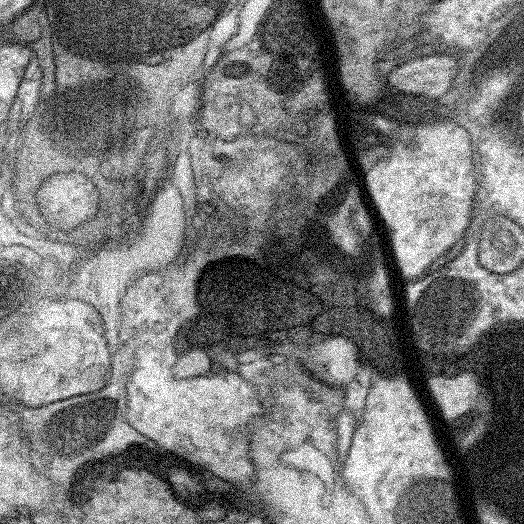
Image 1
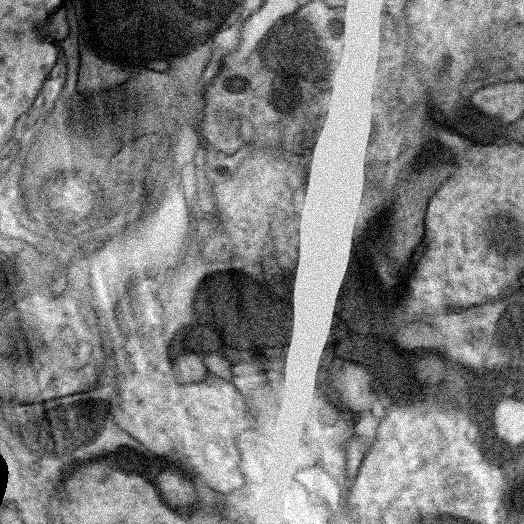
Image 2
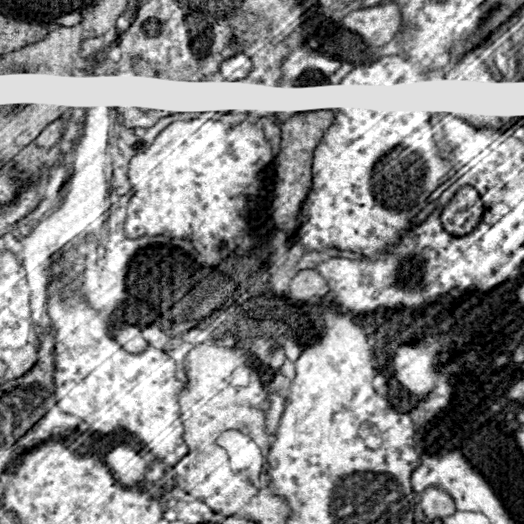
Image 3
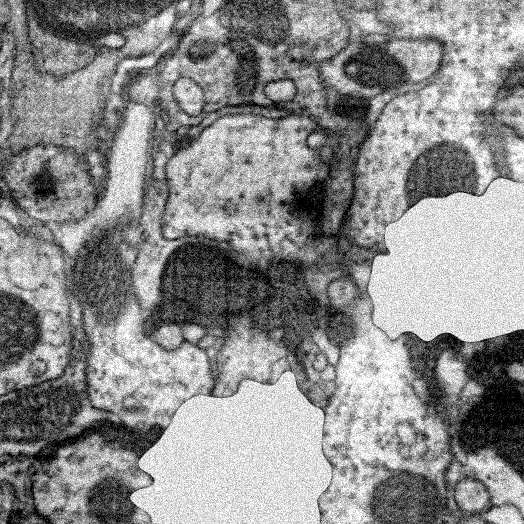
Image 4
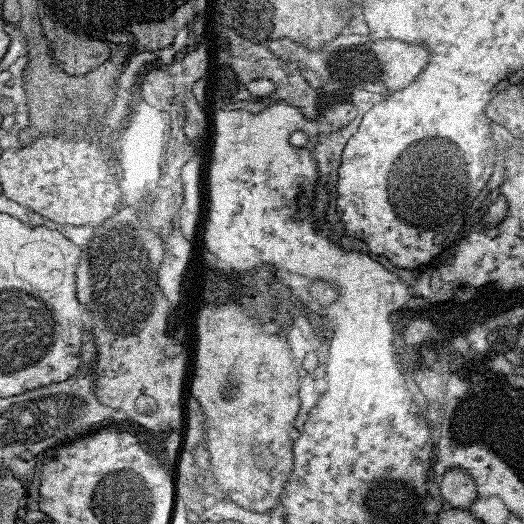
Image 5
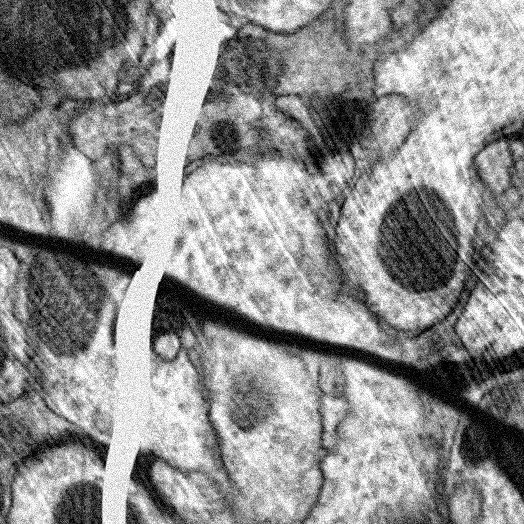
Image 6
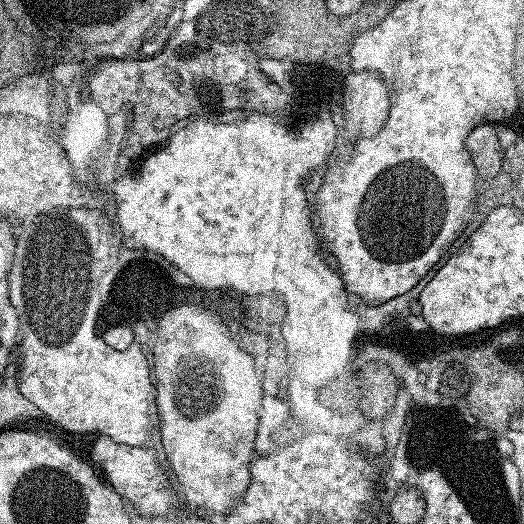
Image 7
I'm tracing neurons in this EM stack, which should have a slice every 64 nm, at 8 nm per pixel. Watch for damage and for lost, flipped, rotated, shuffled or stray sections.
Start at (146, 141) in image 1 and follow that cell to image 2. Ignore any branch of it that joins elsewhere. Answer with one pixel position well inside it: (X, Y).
(134, 158)

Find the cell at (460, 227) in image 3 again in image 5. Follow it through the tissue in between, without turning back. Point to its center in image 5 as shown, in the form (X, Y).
(495, 215)

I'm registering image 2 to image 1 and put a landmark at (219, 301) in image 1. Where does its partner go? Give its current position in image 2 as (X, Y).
(216, 311)

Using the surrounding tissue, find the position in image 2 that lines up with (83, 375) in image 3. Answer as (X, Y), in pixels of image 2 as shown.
(139, 398)

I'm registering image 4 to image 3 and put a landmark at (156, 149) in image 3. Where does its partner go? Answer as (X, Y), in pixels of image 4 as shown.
(200, 147)

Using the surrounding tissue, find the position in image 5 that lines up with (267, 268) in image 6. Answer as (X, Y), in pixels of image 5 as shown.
(272, 208)

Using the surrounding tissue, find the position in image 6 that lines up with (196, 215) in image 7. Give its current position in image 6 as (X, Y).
(207, 262)

